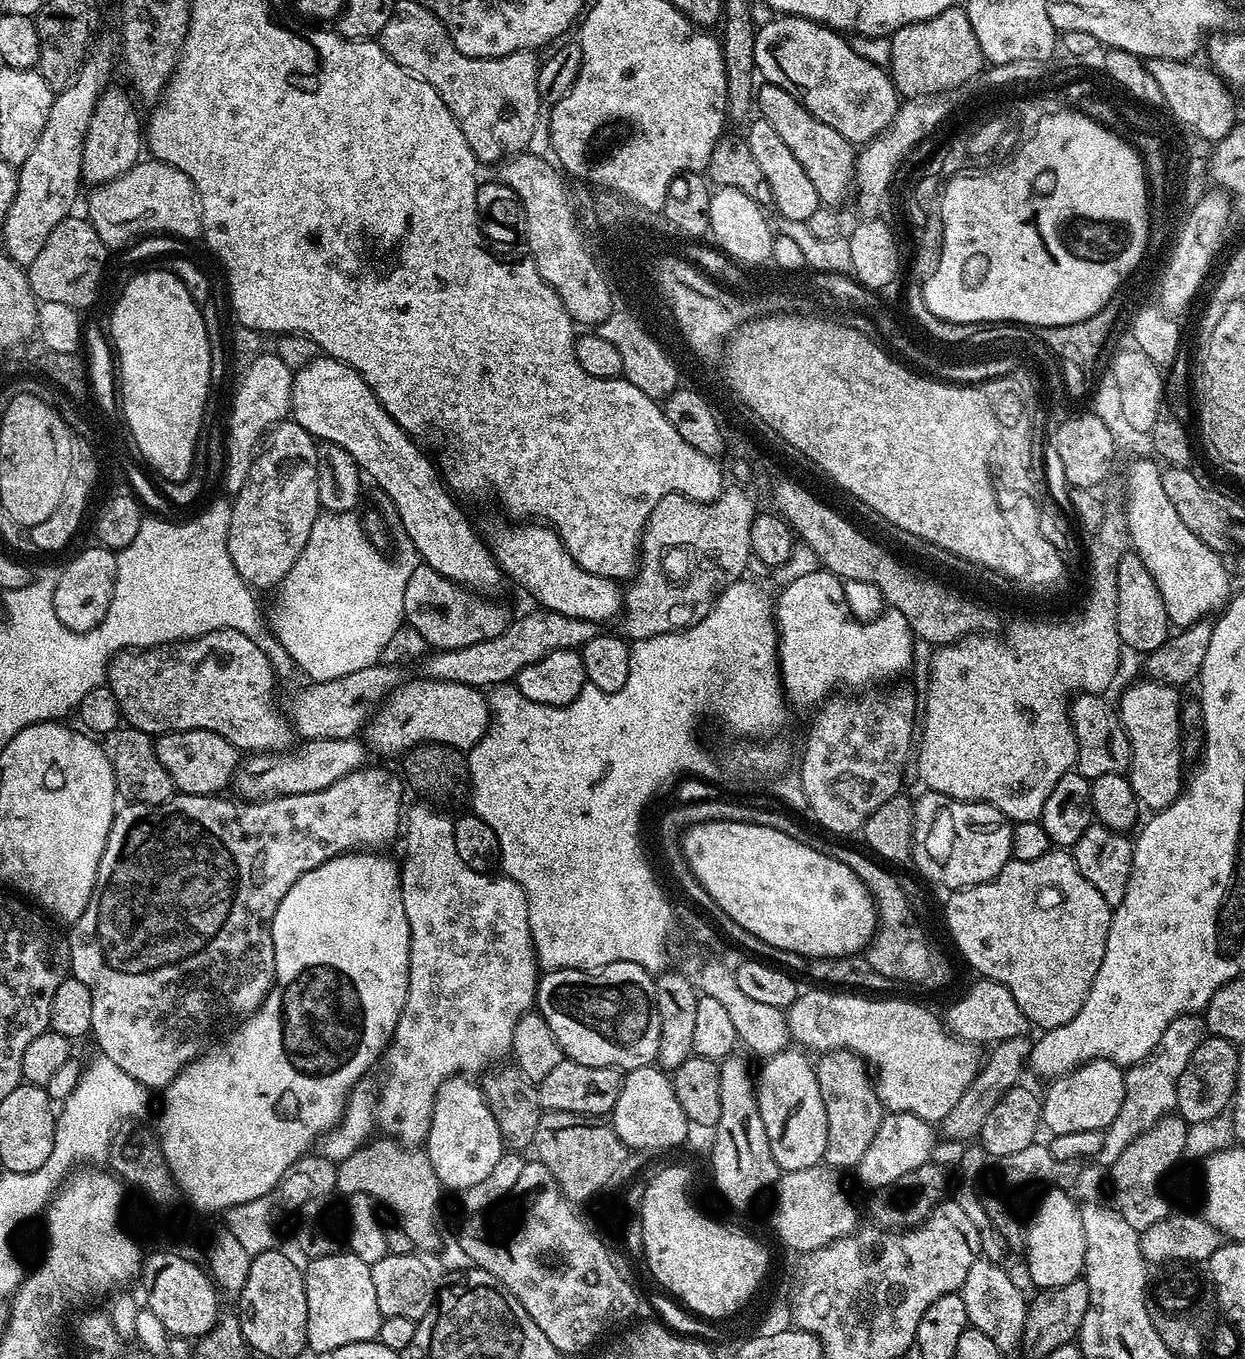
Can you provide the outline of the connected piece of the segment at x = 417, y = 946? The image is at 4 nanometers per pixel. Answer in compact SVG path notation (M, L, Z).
M416 802L412 809L409 807L406 812L406 827L402 832L402 840L404 836L404 864L399 865L400 870L400 893L402 894L402 906L406 910L406 922L410 922L410 958L408 959L408 989L406 990L406 1002L404 1003L404 1009L402 1014L398 1018L398 1026L394 1030L392 1040L389 1042L386 1049L386 1061L388 1060L388 1069L384 1072L384 1085L381 1086L380 1092L376 1096L376 1118L381 1129L385 1128L387 1135L395 1141L399 1141L403 1145L407 1146L420 1146L425 1143L428 1139L428 1131L430 1130L430 1122L432 1121L432 1115L434 1114L434 1102L436 1101L436 1095L438 1090L442 1086L444 1080L450 1079L452 1076L459 1076L461 1074L476 1074L472 1072L480 1072L487 1064L492 1064L495 1060L500 1060L503 1056L507 1057L512 1051L512 1039L514 1038L514 1026L518 1022L518 1018L522 1013L529 1011L533 1007L536 998L536 986L538 983L538 961L536 958L536 949L532 946L532 935L530 934L530 922L528 921L528 903L526 902L526 894L522 890L522 886L518 882L514 882L509 876L503 874L497 874L492 876L488 872L475 872L470 870L470 866L466 866L466 862L462 862L461 856L458 855L458 849L454 847L454 820L450 815L447 816L447 811L441 810L439 807L433 806L428 802Z

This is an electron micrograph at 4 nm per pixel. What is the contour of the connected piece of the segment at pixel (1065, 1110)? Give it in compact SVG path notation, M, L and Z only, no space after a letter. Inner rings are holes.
M1092 1060L1089 1064L1083 1064L1073 1072L1060 1076L1057 1080L1047 1085L1048 1093L1042 1096L1042 1124L1045 1129L1049 1128L1052 1136L1062 1134L1074 1134L1078 1130L1103 1130L1122 1110L1122 1098L1124 1097L1124 1074L1125 1069L1119 1064L1109 1060Z

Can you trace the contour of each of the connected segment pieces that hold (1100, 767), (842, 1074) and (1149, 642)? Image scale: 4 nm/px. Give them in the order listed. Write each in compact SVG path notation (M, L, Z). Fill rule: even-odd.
M1081 692L1071 701L1070 715L1072 718L1072 729L1076 739L1076 762L1075 769L1090 781L1098 779L1105 774L1118 773L1123 775L1131 760L1129 754L1130 738L1126 738L1126 730L1120 721L1120 714L1115 703L1108 701L1109 697L1095 692Z
M826 1052L815 1061L818 1086L826 1106L826 1150L823 1163L837 1170L855 1169L874 1141L882 1119L882 1105L869 1065L853 1052Z
M1134 550L1125 551L1124 557L1118 562L1116 585L1118 586L1116 629L1120 635L1121 645L1141 654L1158 650L1158 646L1165 644L1170 635L1166 602L1162 602L1162 594L1158 590L1158 582L1154 582L1154 574L1150 574L1146 562L1142 562L1142 558Z

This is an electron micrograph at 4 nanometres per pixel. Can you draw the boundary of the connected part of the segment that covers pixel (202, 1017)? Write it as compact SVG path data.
M365 767L359 772L351 772L346 774L346 778L338 778L338 782L334 782L334 786L326 786L326 790L318 790L310 794L294 794L293 796L269 796L266 800L246 800L243 798L231 798L232 800L223 800L223 795L215 796L186 796L183 794L173 795L172 799L162 802L161 804L129 804L125 803L123 807L117 811L114 822L110 826L110 834L106 838L106 850L102 850L102 862L98 862L98 874L94 882L94 890L90 902L86 906L86 910L75 924L71 925L70 931L67 933L68 941L68 959L70 961L71 975L76 976L82 982L86 982L86 986L90 990L90 998L94 998L94 1011L92 1013L92 1030L91 1039L96 1039L96 1044L100 1047L99 1051L103 1056L114 1062L119 1069L124 1070L131 1078L136 1079L145 1088L149 1090L163 1090L168 1087L168 1083L182 1071L185 1066L192 1063L197 1056L205 1051L204 1043L208 1040L208 1035L219 1026L223 1020L228 1020L232 1016L232 1012L239 1018L247 1018L257 1012L262 1006L262 1002L268 997L268 991L272 989L272 983L276 980L276 951L272 945L272 919L278 910L278 906L282 902L282 898L286 898L286 890L290 890L290 886L294 886L294 882L298 882L298 878L302 878L304 872L314 870L318 866L322 866L327 860L331 860L333 856L343 856L346 852L354 852L357 850L384 850L392 839L397 839L398 833L402 828L402 809L404 804L405 785L402 783L401 777L396 776L392 772L387 772L384 768Z

